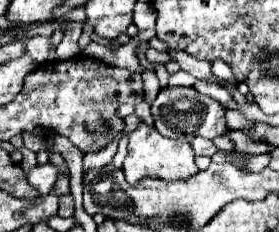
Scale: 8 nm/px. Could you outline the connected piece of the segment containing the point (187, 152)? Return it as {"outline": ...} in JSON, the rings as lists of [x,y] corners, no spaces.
{"outline":[[[140,124],[134,132],[130,132],[128,142],[128,156],[124,160],[124,176],[130,184],[136,184],[144,176],[162,178],[162,180],[178,180],[178,178],[190,178],[198,172],[198,166],[194,164],[194,150],[190,142],[186,140],[172,140],[162,136],[154,126]]]}

